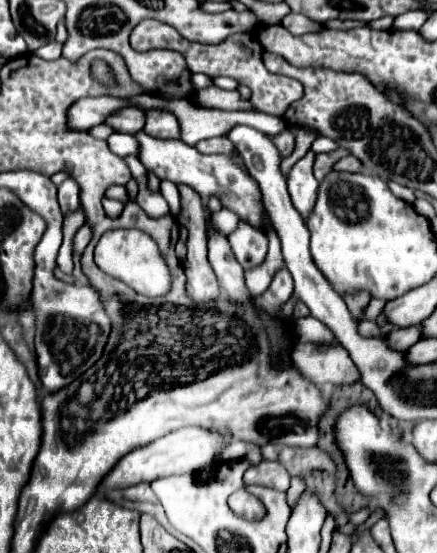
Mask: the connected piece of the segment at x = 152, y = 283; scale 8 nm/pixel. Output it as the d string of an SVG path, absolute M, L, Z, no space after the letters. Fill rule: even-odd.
M108 230L96 244L94 250L96 264L106 272L144 296L164 296L170 288L170 274L164 260L158 254L156 242L140 230Z

